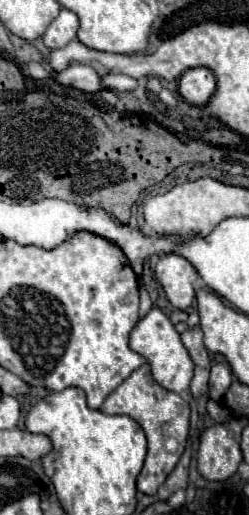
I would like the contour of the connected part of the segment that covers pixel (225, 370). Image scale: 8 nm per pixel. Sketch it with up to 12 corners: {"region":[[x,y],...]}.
{"region":[[213,357],[209,397],[221,401],[233,373],[223,357]]}

